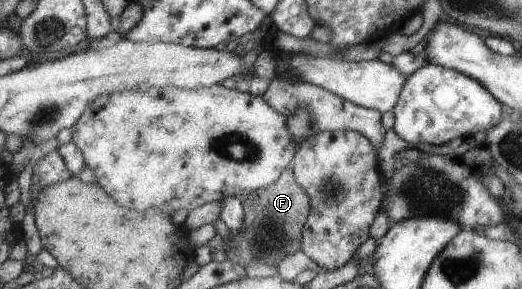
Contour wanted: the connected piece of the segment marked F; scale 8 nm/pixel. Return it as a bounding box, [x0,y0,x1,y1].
[215,166,311,268]

